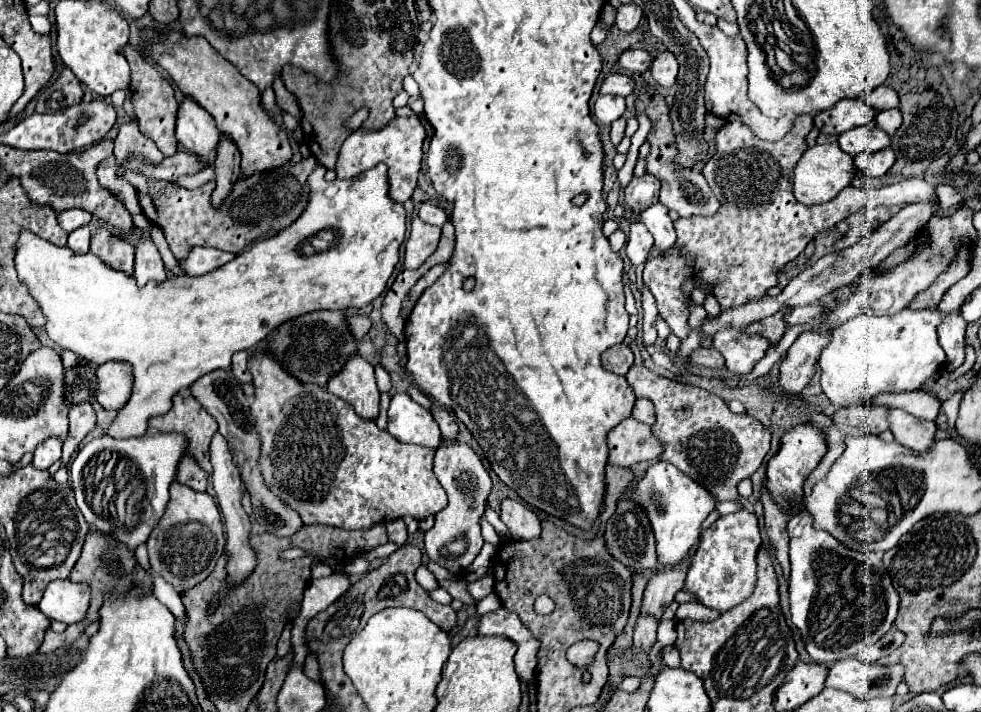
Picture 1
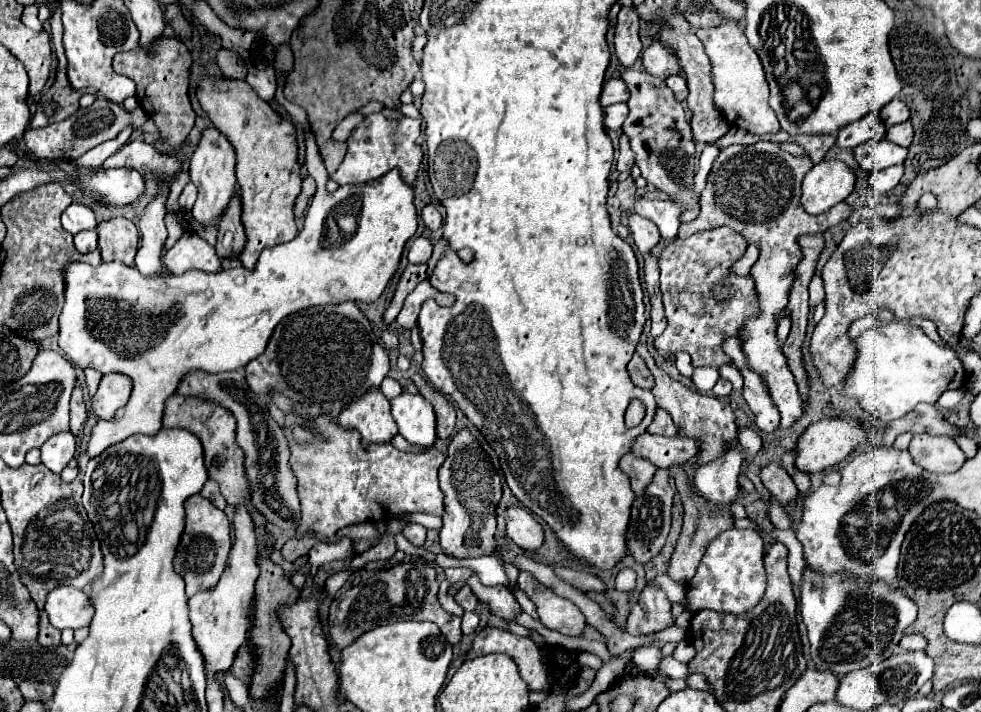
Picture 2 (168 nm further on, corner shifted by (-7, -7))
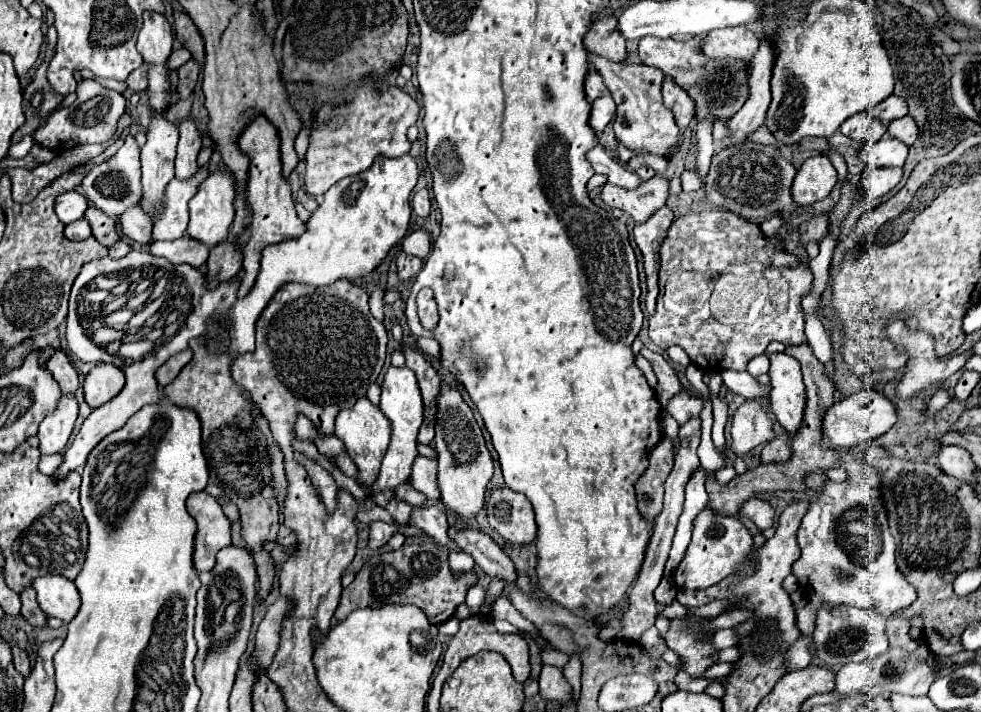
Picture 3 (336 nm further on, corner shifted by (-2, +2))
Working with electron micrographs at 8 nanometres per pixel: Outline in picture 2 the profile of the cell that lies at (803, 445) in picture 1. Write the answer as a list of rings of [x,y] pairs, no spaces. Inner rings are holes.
[[[822,419],[818,423],[812,423],[798,439],[794,447],[794,467],[802,473],[822,473],[826,469],[832,469],[836,463],[844,461],[860,443],[866,441],[866,431],[858,427],[852,419]]]

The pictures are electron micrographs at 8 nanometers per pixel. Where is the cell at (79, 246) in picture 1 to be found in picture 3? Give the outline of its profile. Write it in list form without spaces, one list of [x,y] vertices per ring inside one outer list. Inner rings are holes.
[[[85,218],[81,220],[75,220],[71,224],[65,226],[65,236],[69,240],[83,240],[83,238],[89,238],[91,236],[91,230],[89,230],[89,222]]]

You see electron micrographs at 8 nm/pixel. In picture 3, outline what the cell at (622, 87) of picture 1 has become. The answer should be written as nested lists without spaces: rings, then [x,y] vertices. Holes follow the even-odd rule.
[[[591,72],[591,74],[585,78],[583,86],[585,86],[585,98],[587,98],[589,102],[593,102],[593,100],[597,100],[597,98],[601,98],[601,96],[607,96],[607,86],[603,86],[603,80],[601,80],[599,74],[595,74],[595,72]]]

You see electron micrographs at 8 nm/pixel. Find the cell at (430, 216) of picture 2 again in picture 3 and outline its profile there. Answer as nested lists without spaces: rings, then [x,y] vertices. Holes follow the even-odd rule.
[[[427,188],[419,190],[419,192],[413,196],[411,204],[413,204],[413,212],[415,212],[419,218],[427,218],[429,212],[431,212],[431,196],[429,196],[429,190],[427,190]]]

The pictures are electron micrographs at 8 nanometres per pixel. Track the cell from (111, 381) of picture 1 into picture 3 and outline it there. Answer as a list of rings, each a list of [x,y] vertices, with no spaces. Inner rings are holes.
[[[97,364],[85,378],[85,402],[91,408],[99,408],[115,398],[125,386],[125,374],[113,364]]]

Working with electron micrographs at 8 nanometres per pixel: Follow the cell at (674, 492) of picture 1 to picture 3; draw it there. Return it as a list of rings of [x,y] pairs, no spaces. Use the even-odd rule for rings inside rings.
[[[745,400],[737,408],[733,422],[737,424],[731,426],[733,436],[731,450],[735,450],[737,454],[745,454],[755,446],[769,442],[777,436],[773,432],[773,418],[765,412],[765,408],[757,400]]]

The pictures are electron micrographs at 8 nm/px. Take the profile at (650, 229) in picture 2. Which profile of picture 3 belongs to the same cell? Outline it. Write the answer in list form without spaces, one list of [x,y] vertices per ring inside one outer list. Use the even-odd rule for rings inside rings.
[[[655,174],[641,186],[633,190],[625,190],[621,186],[605,182],[601,186],[601,200],[611,206],[619,208],[625,214],[633,216],[635,222],[645,222],[655,210],[659,210],[669,196],[669,178]]]

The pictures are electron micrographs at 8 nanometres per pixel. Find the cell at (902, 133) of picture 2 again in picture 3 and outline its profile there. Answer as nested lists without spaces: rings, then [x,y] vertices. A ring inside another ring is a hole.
[[[903,116],[903,118],[897,118],[895,122],[889,124],[889,136],[905,142],[907,146],[911,146],[917,138],[917,124],[911,116]]]

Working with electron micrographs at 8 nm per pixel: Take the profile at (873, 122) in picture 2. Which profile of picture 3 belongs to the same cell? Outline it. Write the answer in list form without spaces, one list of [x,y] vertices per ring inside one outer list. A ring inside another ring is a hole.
[[[859,112],[843,122],[841,132],[861,144],[873,144],[887,132],[887,124],[879,122],[869,112]]]

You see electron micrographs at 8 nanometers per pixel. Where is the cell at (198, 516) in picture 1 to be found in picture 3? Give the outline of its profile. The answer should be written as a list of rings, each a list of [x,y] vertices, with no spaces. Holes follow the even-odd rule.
[[[193,492],[187,498],[187,512],[197,522],[193,562],[199,572],[215,566],[215,556],[231,544],[231,522],[223,514],[219,502],[207,492]]]

